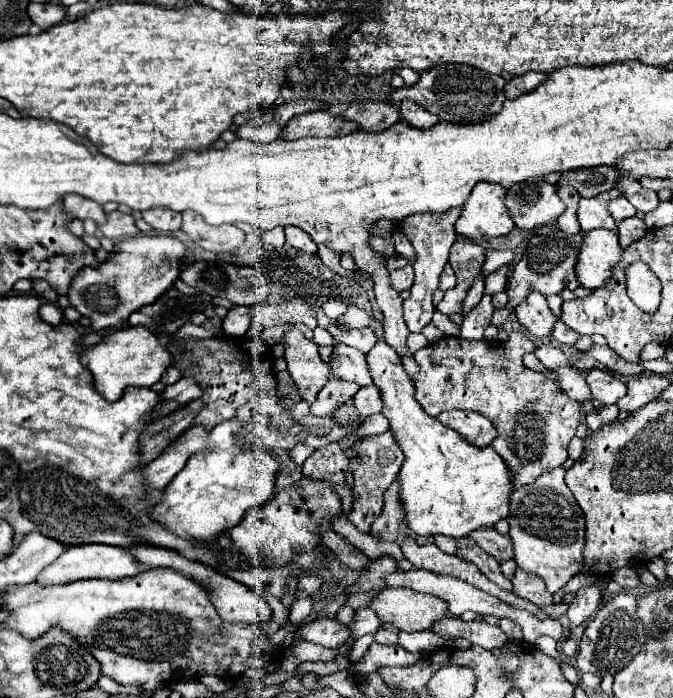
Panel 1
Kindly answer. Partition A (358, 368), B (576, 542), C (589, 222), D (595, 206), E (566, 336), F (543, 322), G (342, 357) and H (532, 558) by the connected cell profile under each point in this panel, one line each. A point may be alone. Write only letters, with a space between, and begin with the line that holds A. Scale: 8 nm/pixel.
A G
B H
C D
E
F

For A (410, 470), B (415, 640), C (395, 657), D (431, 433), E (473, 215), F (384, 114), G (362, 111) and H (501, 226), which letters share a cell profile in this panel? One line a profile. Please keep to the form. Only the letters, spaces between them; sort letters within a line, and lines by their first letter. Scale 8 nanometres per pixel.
A D
B
C
E H
F G

